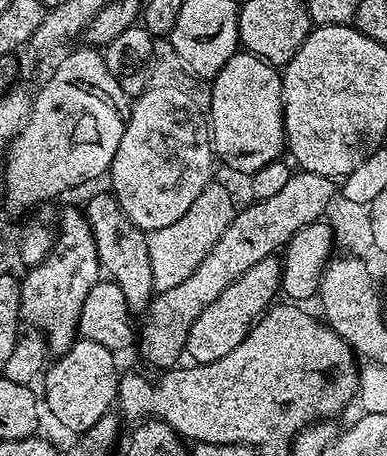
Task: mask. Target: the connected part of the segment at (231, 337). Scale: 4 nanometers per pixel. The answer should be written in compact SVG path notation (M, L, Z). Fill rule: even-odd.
M271 256L259 260L248 268L248 272L233 282L192 324L188 334L185 355L195 365L211 363L228 356L233 348L242 343L251 327L261 318L266 310L273 305L274 296L278 296L282 283L282 263L277 257Z

